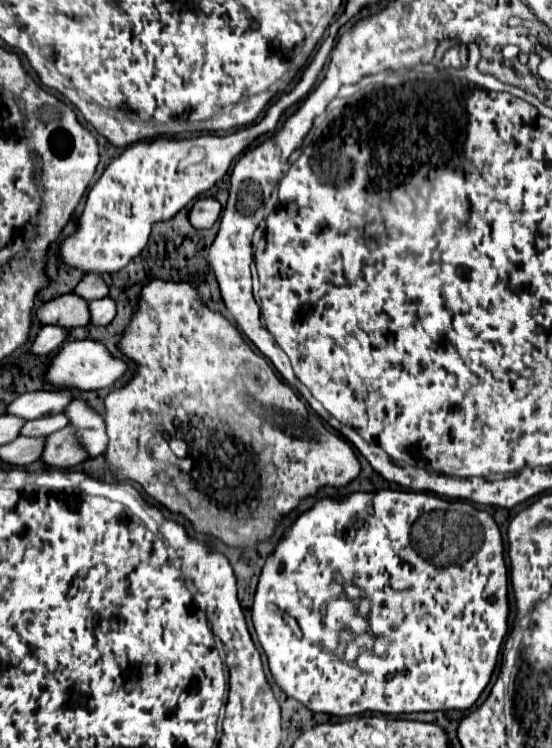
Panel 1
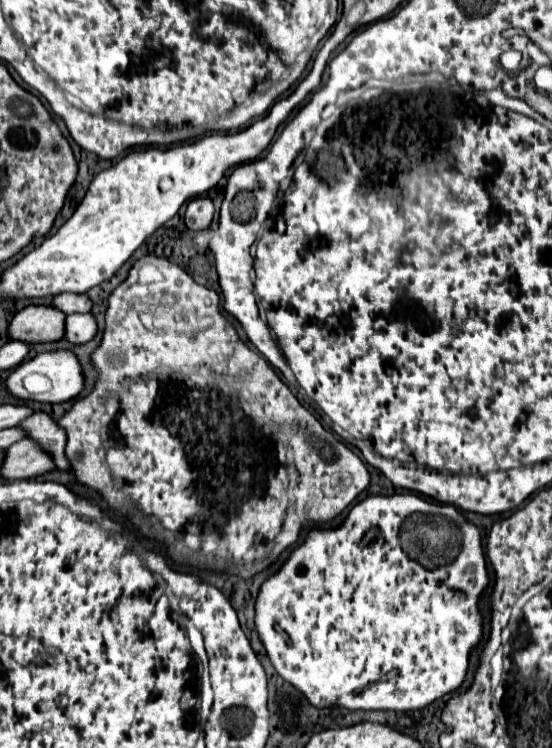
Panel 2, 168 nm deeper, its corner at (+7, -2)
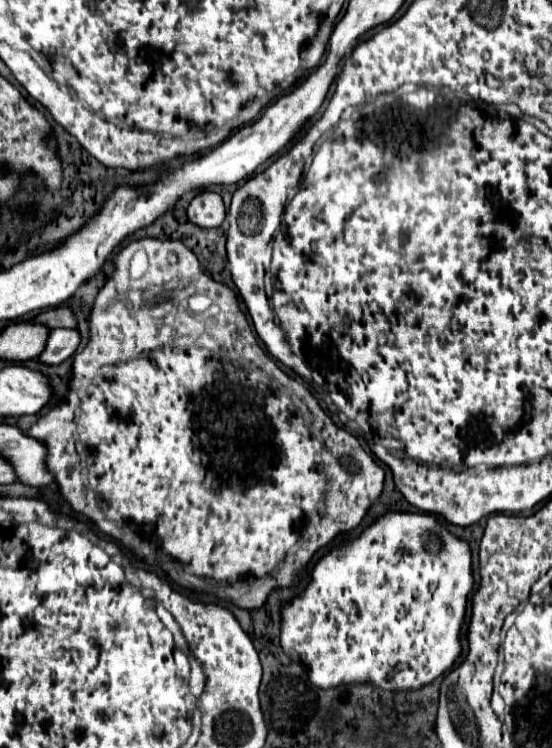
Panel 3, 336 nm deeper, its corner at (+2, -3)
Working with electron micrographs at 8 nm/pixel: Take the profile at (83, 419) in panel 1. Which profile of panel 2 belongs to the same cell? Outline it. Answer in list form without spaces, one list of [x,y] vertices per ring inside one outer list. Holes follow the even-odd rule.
[[[36,412],[26,418],[20,428],[28,432],[46,452],[52,452],[52,458],[58,470],[70,470],[70,460],[66,460],[66,432],[56,424],[56,420],[48,412]]]

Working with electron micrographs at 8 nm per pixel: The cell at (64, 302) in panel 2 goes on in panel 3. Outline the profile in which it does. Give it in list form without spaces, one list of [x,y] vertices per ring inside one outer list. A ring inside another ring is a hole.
[[[49,309],[39,313],[35,319],[31,319],[31,323],[37,325],[47,325],[47,329],[73,329],[77,325],[75,315],[69,309]]]

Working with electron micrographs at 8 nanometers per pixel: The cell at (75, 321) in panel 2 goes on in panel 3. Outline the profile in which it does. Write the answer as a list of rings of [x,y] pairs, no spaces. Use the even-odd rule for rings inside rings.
[[[53,329],[49,333],[49,341],[45,343],[43,353],[39,355],[39,361],[45,365],[59,365],[65,359],[69,359],[77,347],[79,347],[79,331],[75,329]]]

